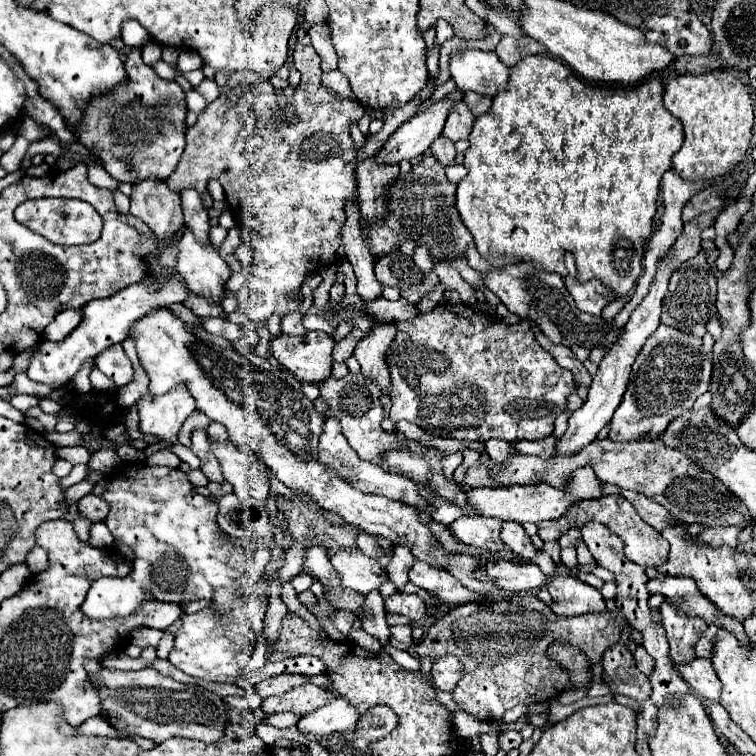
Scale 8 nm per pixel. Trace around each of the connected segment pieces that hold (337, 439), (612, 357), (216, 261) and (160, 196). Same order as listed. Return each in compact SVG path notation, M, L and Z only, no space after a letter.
M325 418L323 424L323 432L319 436L319 460L321 464L333 468L343 480L347 480L349 484L353 484L355 488L359 488L361 492L367 494L381 494L381 496L389 496L401 504L409 504L415 508L421 508L423 512L429 514L429 508L425 508L425 500L421 500L421 492L417 492L417 484L413 484L409 478L397 476L397 474L389 474L385 470L381 470L379 466L361 460L353 448L349 446L349 442L345 440L345 436L341 436L341 426L337 424L337 420L329 420Z
M669 254L663 256L661 262L657 262L657 274L651 282L651 288L649 288L649 294L643 298L643 302L633 310L623 334L621 334L621 340L611 348L611 352L605 354L603 362L599 364L599 370L597 374L593 376L593 384L589 388L589 398L587 402L571 414L569 418L569 428L565 432L565 436L557 442L557 454L555 456L573 456L573 452L579 452L585 444L591 444L599 430L609 424L615 408L619 406L623 394L625 394L625 388L627 388L627 382L629 382L629 372L631 372L631 366L639 354L639 350L643 348L645 340L657 330L657 324L661 322L661 300L667 292L667 284L669 284L669 278L671 278L671 268L669 268Z
M185 230L179 240L175 270L193 294L205 296L217 304L221 304L221 300L225 298L225 284L231 276L231 270L227 268L219 252L211 246L199 244L193 238L191 230Z
M141 180L133 184L131 214L141 218L159 240L175 238L183 224L181 196L171 192L163 180Z

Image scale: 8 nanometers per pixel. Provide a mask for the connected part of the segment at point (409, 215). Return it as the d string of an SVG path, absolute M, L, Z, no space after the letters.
M425 156L417 166L411 168L409 174L399 174L387 194L387 218L367 220L371 254L377 258L385 256L393 250L399 250L403 240L411 240L415 246L425 246L431 254L431 260L435 262L465 256L467 246L475 242L455 208L455 190L457 184L447 180L445 168L433 156Z

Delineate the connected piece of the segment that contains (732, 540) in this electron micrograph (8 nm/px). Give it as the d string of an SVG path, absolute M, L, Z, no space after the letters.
M727 526L727 528L707 528L703 532L697 534L697 538L703 542L703 544L709 544L711 548L717 548L717 546L737 546L737 536L739 536L741 528L737 526Z

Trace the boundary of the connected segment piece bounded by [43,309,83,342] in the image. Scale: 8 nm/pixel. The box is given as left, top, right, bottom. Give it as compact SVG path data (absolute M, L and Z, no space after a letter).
M81 309L63 310L63 312L57 314L57 318L45 328L43 338L53 340L53 342L59 342L59 340L63 340L65 336L68 336L69 332L73 332L73 328L77 328L77 324L79 324L81 320L83 320L83 312L81 312Z

